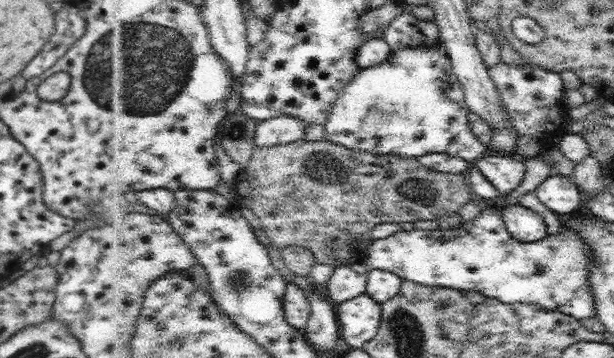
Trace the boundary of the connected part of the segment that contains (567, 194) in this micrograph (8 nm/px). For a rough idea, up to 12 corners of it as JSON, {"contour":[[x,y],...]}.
{"contour":[[551,175],[537,196],[555,214],[573,214],[583,194],[570,176]]}

